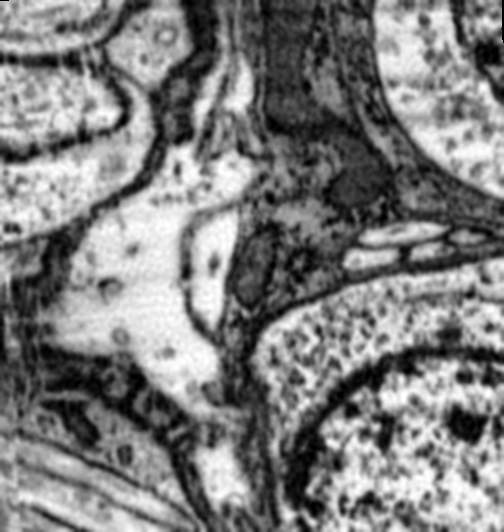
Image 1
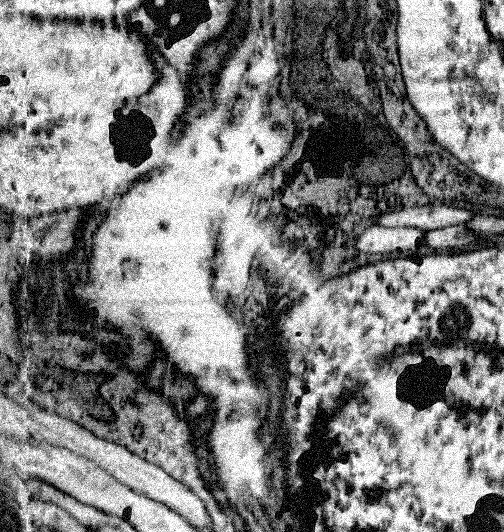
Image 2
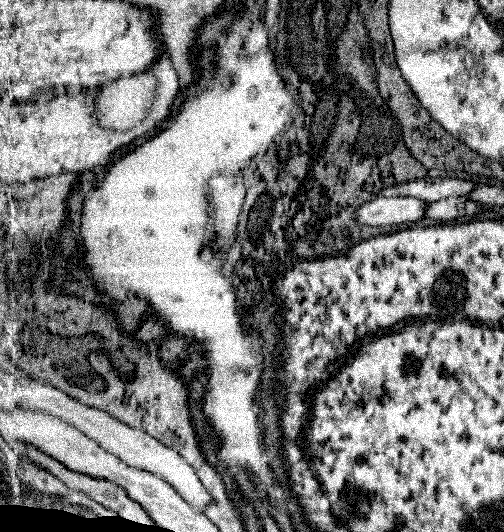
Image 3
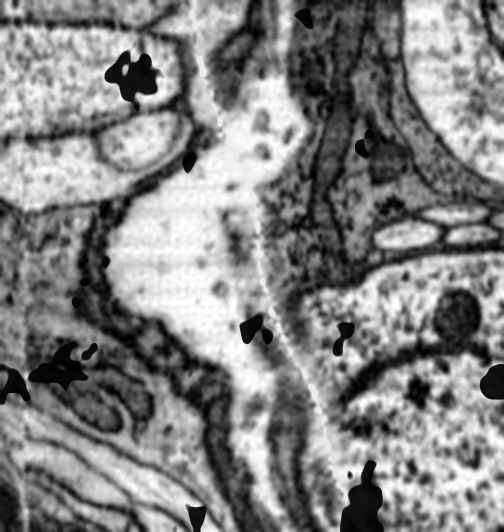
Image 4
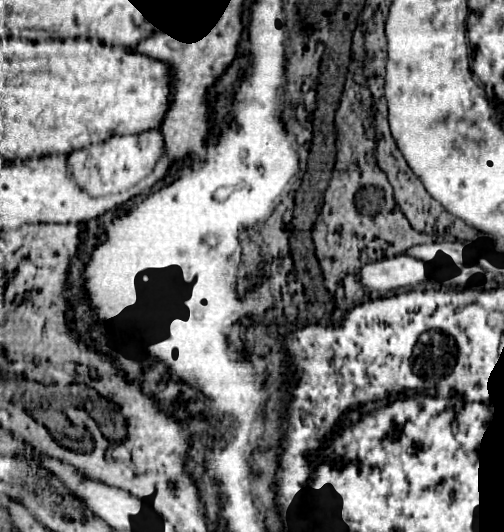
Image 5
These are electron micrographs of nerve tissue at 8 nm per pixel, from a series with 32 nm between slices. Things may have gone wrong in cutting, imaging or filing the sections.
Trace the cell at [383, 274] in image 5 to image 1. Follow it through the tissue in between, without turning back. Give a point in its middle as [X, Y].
[356, 259]

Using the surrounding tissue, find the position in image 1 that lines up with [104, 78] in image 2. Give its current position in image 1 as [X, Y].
[83, 111]

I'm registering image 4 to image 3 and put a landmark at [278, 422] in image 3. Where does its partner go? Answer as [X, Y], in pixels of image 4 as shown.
[289, 458]

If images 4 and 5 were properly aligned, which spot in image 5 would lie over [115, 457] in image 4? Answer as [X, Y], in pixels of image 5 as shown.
[86, 477]

